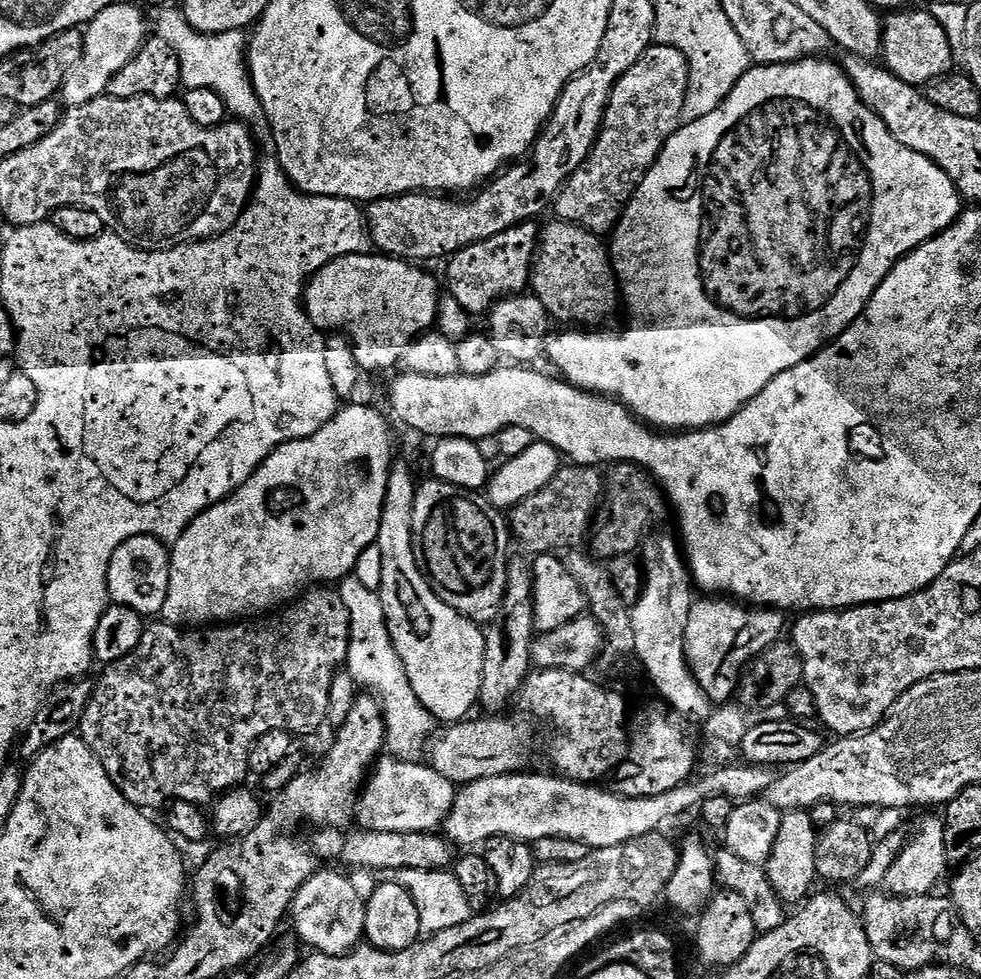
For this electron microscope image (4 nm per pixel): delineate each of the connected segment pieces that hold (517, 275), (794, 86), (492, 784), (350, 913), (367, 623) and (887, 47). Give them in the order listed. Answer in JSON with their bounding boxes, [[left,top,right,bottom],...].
[[447,222,540,317],[546,58,962,430],[442,765,775,849],[290,871,366,956],[338,578,434,761],[880,10,954,86]]

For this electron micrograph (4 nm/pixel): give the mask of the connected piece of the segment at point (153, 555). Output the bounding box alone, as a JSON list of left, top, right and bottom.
[108,536,171,618]

